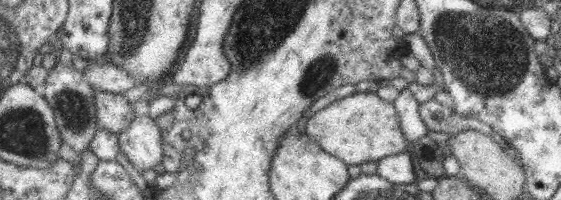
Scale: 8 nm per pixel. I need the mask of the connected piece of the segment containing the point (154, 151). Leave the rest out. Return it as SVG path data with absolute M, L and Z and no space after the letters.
M138 114L121 135L122 152L134 162L142 174L164 163L165 141L158 118Z

